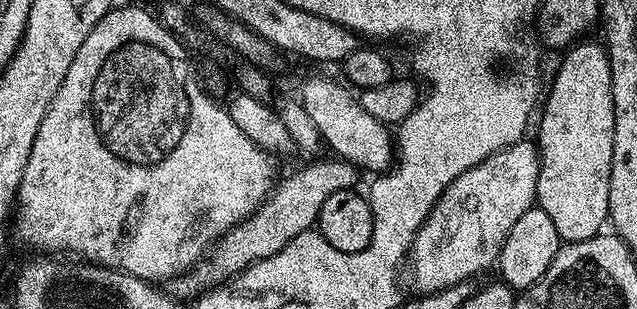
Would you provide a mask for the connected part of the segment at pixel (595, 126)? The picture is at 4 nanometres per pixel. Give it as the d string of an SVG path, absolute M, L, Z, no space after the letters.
M587 38L572 44L562 56L538 117L539 177L535 199L537 207L549 214L560 241L572 244L600 235L609 220L613 86L607 49L602 43L594 44Z

